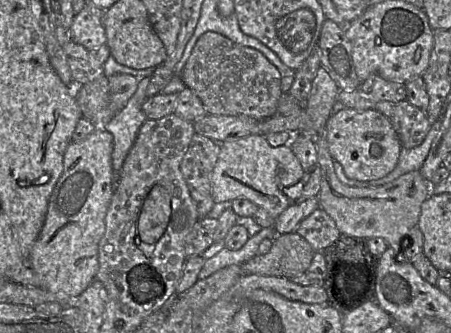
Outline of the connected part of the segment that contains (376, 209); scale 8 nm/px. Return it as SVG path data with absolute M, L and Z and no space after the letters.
M324 135L314 138L317 148L317 165L321 169L321 189L318 194L320 207L334 220L339 232L353 237L383 238L388 245L397 246L400 240L413 228L418 226L422 203L433 195L431 180L425 179L419 170L401 175L395 180L377 187L351 187L343 184L336 175L334 159L329 152Z

